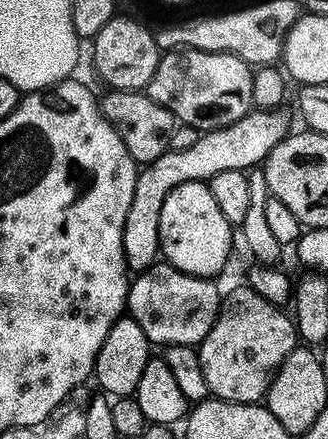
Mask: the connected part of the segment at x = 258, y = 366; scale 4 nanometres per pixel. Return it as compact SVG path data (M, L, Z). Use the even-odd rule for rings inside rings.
M241 284L238 290L224 295L221 311L217 313L211 332L207 332L207 336L199 343L203 377L207 379L210 395L220 398L222 402L260 403L269 390L269 381L276 374L277 367L298 346L299 335L294 319L282 307L268 302L263 296L259 296L259 292L250 290L248 285Z

